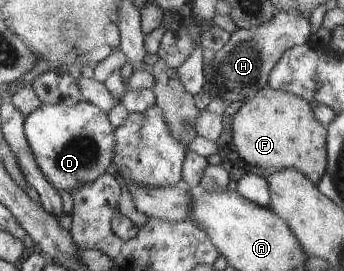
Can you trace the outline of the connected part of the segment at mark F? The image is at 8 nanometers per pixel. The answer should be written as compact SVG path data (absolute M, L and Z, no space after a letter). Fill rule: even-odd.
M268 85L259 90L255 96L245 100L241 108L233 118L233 145L237 153L253 166L259 166L269 174L277 170L294 169L301 172L311 183L317 185L323 177L326 170L326 127L318 122L313 114L311 104L299 96L282 92L281 90L272 90Z

